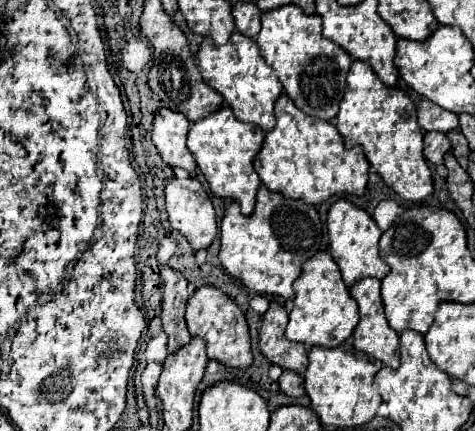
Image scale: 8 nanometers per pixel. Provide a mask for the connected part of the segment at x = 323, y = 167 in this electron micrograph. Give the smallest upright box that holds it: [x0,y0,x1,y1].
[255,94,369,204]

